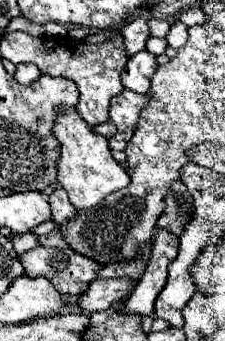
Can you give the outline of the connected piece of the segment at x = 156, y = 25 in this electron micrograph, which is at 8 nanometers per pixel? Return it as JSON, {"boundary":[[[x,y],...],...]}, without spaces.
{"boundary":[[[152,18],[148,22],[148,26],[150,26],[150,36],[160,36],[160,38],[164,38],[168,34],[168,28],[170,28],[170,24],[166,20],[160,20],[160,18]]]}

